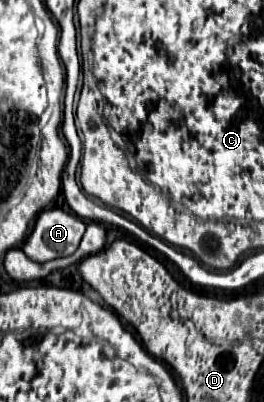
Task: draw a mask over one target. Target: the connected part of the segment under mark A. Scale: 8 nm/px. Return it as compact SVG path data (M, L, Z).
M45 209L39 213L31 235L21 245L23 253L37 263L71 255L85 233L85 221L63 209Z

